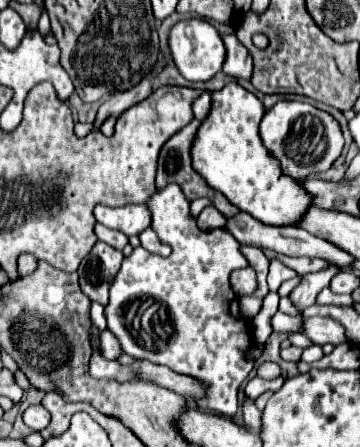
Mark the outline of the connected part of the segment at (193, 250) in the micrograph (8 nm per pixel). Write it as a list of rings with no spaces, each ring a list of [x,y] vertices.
[[[169,184],[161,192],[155,192],[147,206],[153,218],[151,228],[157,232],[161,242],[165,240],[173,248],[173,252],[171,256],[161,258],[139,246],[131,252],[131,256],[123,260],[123,266],[111,286],[109,304],[105,306],[109,330],[119,338],[125,354],[167,366],[177,374],[191,376],[201,382],[205,386],[205,394],[201,398],[195,398],[199,408],[209,408],[219,414],[233,416],[237,412],[239,386],[255,366],[255,360],[247,358],[247,352],[253,344],[253,330],[247,330],[247,322],[237,310],[237,294],[233,294],[229,286],[229,274],[237,268],[247,266],[245,256],[239,252],[241,244],[237,244],[237,240],[233,240],[233,236],[229,236],[225,230],[199,230],[195,222],[189,220],[189,200],[183,196],[177,184]]]

